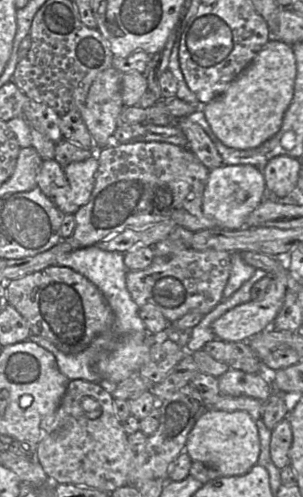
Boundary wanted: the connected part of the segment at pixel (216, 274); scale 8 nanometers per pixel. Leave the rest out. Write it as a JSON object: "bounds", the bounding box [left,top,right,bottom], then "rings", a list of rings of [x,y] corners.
{"bounds":[127,236,231,323],"rings":[[[170,236],[152,246],[154,258],[145,270],[128,271],[127,289],[139,308],[153,306],[169,323],[189,311],[206,315],[223,300],[223,290],[231,272],[231,253],[209,249],[197,251],[184,245],[181,236]]]}

